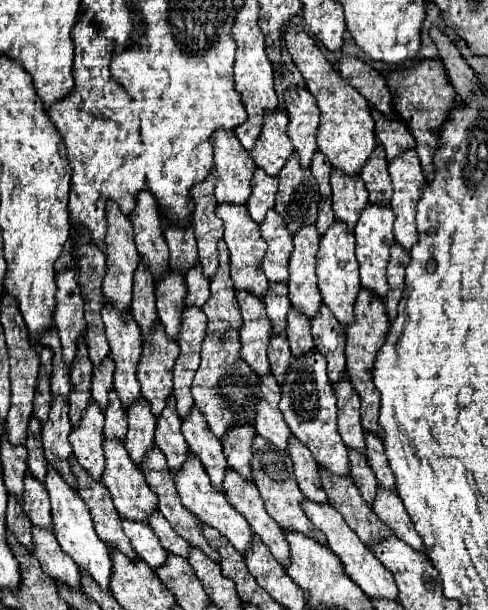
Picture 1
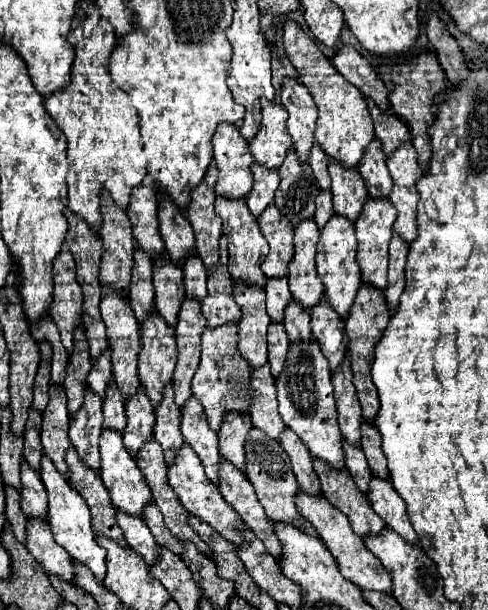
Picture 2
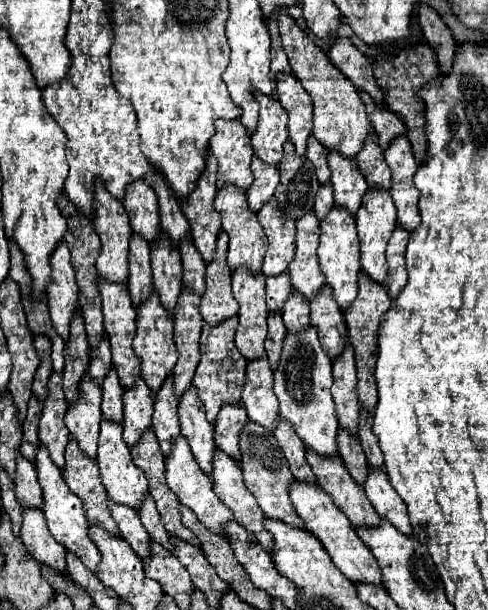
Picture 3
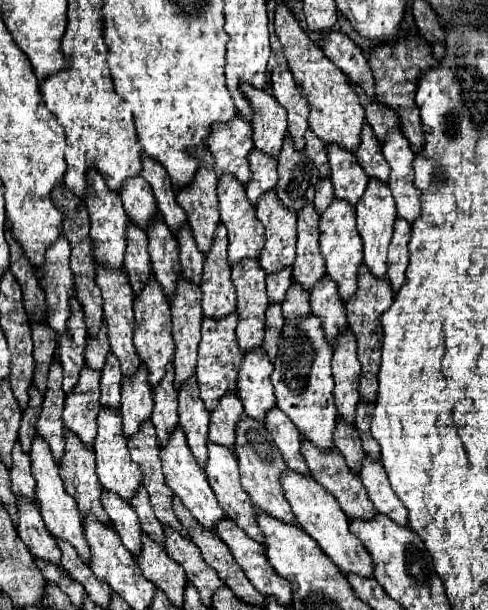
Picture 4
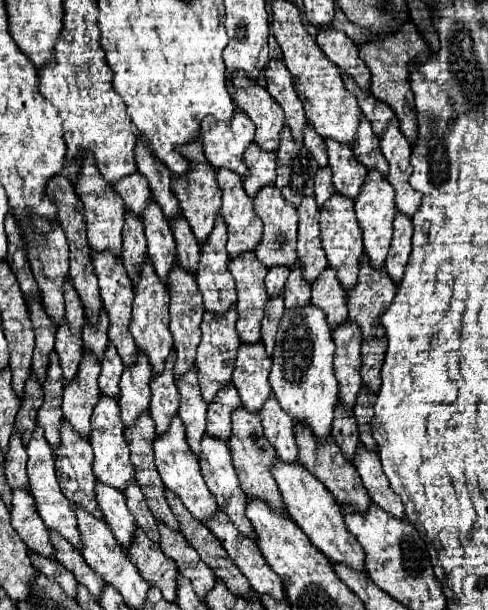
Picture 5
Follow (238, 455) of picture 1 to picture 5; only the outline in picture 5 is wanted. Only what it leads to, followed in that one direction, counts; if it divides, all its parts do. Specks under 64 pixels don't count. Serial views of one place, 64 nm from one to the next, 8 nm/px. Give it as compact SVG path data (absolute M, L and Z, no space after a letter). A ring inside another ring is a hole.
M232 384L224 386L224 390L218 392L218 398L214 398L214 402L208 406L206 434L216 440L228 442L232 434L232 412L240 406L242 402L238 398L238 390Z

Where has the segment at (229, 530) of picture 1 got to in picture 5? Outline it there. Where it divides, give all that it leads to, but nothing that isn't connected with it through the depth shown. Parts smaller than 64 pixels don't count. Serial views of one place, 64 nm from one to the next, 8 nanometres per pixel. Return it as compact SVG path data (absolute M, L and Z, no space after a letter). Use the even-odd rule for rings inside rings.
M174 416L174 422L166 430L166 434L154 440L154 456L156 456L156 470L160 472L164 486L168 490L172 490L182 500L182 504L190 510L190 514L196 520L200 520L200 522L210 520L218 512L218 504L216 504L212 492L208 490L208 486L202 478L198 458L194 458L190 446L186 444L184 426L182 426L182 420L178 416Z

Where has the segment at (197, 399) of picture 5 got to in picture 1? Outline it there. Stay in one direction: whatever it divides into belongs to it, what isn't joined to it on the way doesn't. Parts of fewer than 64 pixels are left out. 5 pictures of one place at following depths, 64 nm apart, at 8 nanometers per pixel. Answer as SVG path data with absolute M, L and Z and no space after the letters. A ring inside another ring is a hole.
M192 408L190 418L182 422L182 434L188 442L190 452L196 454L200 462L204 464L214 490L222 492L222 482L226 476L228 460L222 452L222 444L218 442L218 438L214 438L214 434L210 434L206 420L202 418L202 414L198 414L198 408Z

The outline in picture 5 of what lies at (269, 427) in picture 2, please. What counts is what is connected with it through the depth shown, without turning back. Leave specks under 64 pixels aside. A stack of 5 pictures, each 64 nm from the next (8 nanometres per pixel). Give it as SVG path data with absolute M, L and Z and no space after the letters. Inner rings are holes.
M262 342L240 346L232 378L236 390L240 392L242 406L252 414L258 414L272 394L268 382L270 368L272 358L266 354Z

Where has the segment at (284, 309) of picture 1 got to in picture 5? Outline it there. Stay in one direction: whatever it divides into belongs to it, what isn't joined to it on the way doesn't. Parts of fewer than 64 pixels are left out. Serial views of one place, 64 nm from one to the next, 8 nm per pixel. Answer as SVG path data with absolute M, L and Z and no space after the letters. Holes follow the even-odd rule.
M284 266L268 270L268 274L266 274L266 290L268 290L270 296L280 296L284 292L288 274L290 274L290 268L284 268Z

